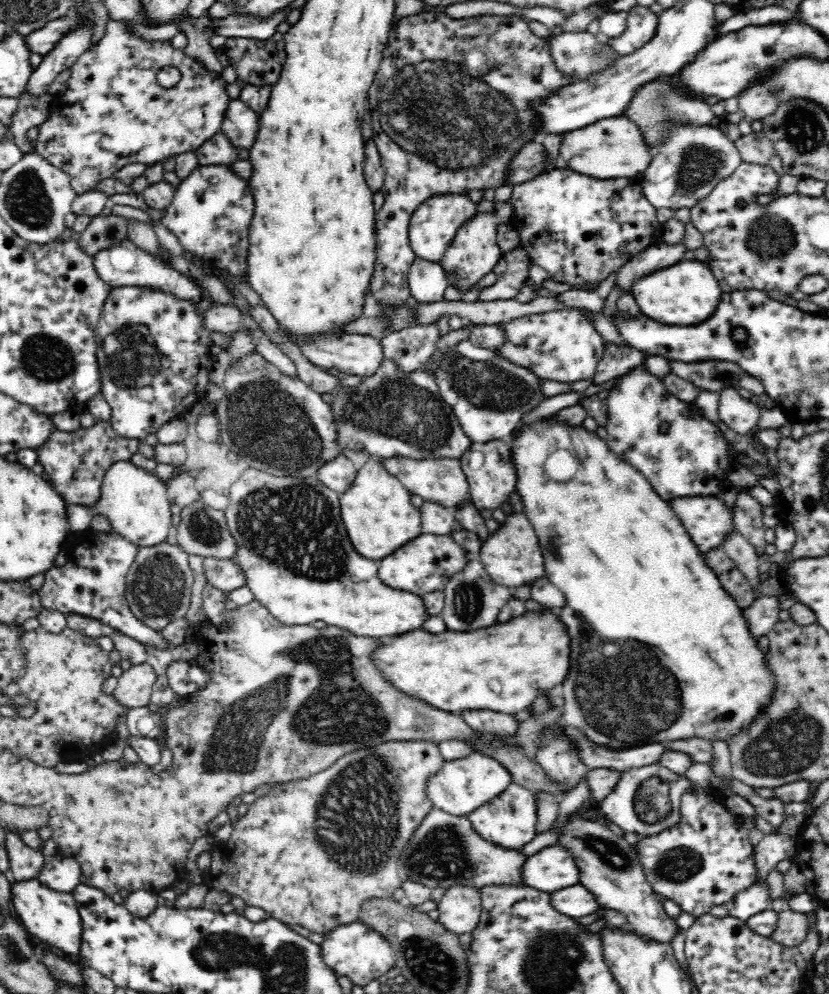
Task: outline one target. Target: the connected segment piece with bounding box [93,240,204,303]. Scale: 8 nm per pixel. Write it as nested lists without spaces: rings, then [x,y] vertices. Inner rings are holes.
[[[122,241],[107,250],[102,250],[93,256],[94,268],[98,276],[112,287],[137,286],[148,287],[155,291],[170,293],[184,301],[200,302],[204,299],[202,288],[188,274],[172,268],[168,262],[154,257],[146,250],[140,249],[131,241]]]

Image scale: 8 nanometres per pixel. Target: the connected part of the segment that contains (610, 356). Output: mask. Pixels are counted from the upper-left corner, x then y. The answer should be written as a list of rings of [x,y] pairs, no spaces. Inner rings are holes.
[[[604,342],[604,352],[602,358],[598,361],[597,369],[594,373],[593,383],[602,384],[609,380],[616,380],[623,374],[626,374],[643,364],[646,355],[636,350],[633,346],[618,346],[613,342]]]

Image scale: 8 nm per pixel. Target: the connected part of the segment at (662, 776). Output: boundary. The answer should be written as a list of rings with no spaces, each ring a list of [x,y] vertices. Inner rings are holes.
[[[656,763],[621,772],[612,792],[599,801],[606,818],[624,831],[642,836],[667,831],[680,822],[680,794],[690,788],[690,780]]]

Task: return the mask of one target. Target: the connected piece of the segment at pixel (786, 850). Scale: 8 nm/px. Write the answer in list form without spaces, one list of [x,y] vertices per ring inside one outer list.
[[[769,832],[755,846],[755,862],[758,879],[766,880],[771,868],[783,860],[792,860],[795,854],[795,841],[790,835],[780,832]]]

